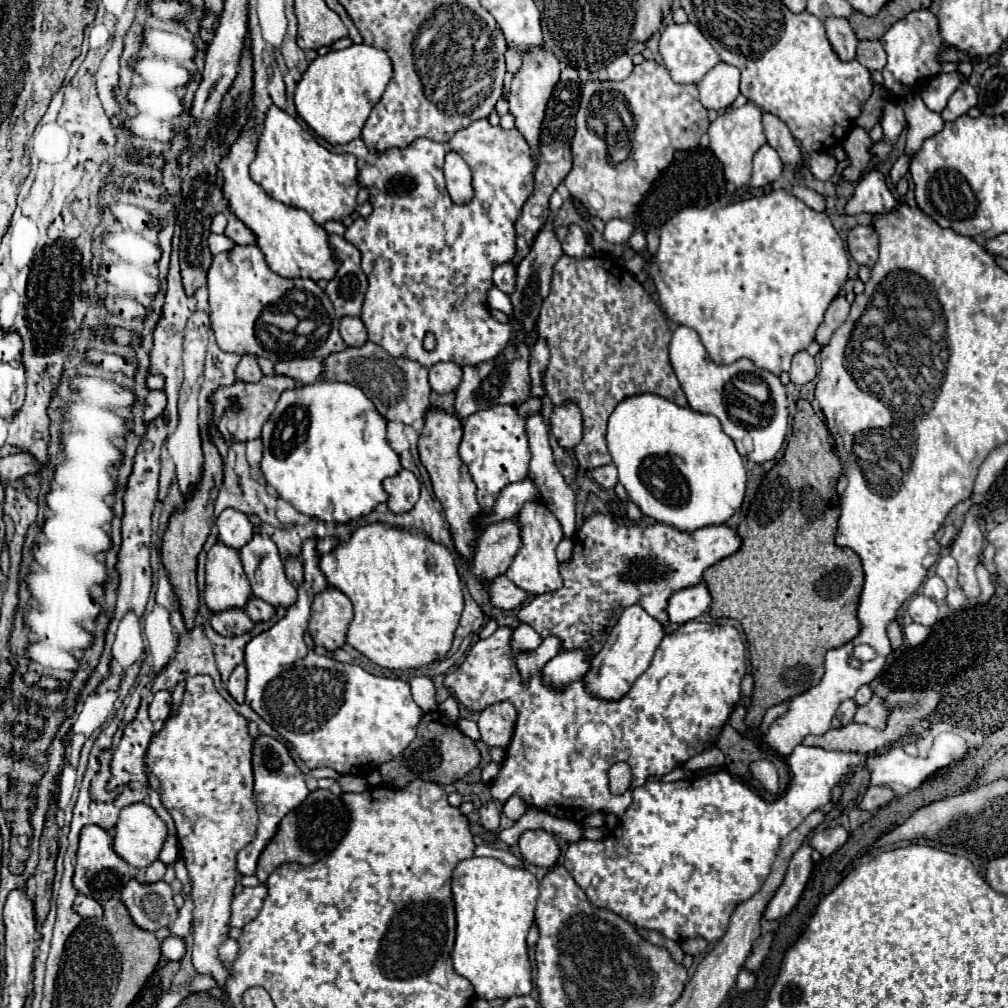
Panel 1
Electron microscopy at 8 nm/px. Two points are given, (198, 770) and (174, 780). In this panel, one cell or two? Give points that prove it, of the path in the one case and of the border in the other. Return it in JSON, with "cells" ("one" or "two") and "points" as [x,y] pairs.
{"cells":"one","points":[[186,775]]}

